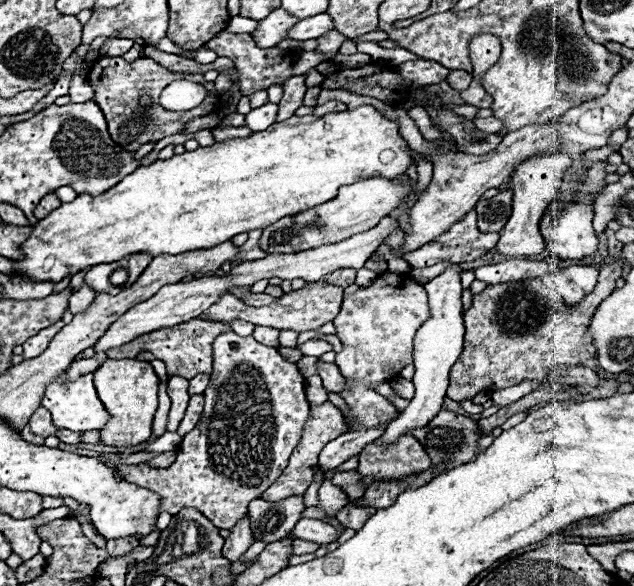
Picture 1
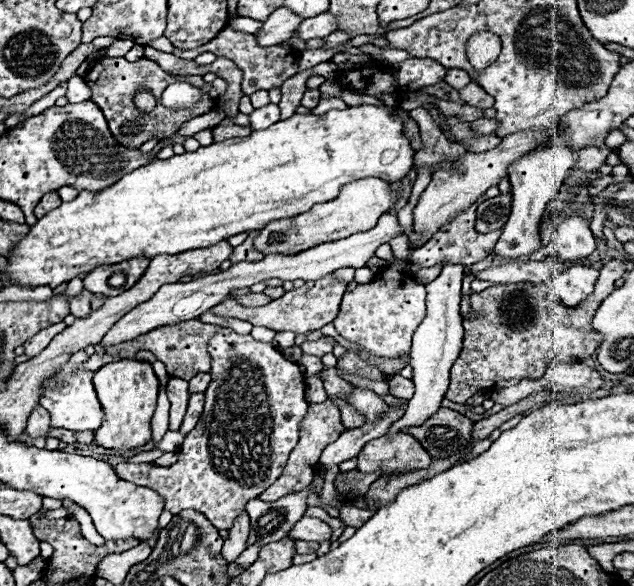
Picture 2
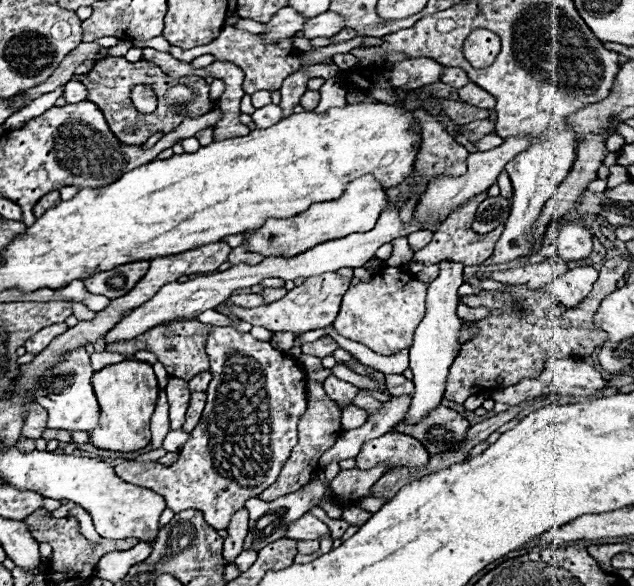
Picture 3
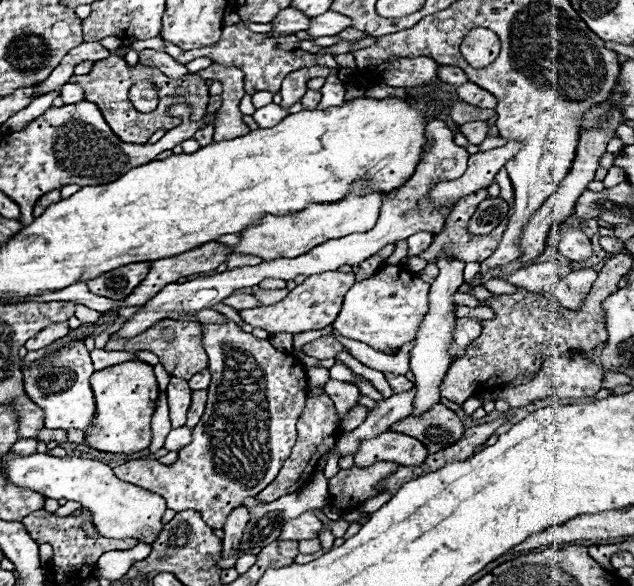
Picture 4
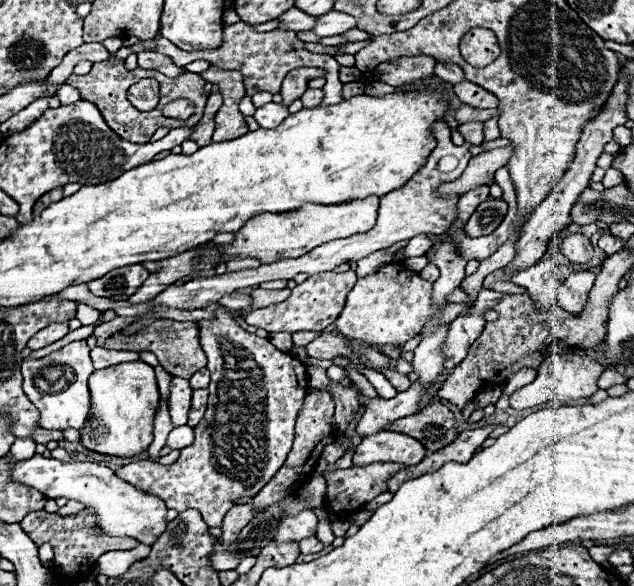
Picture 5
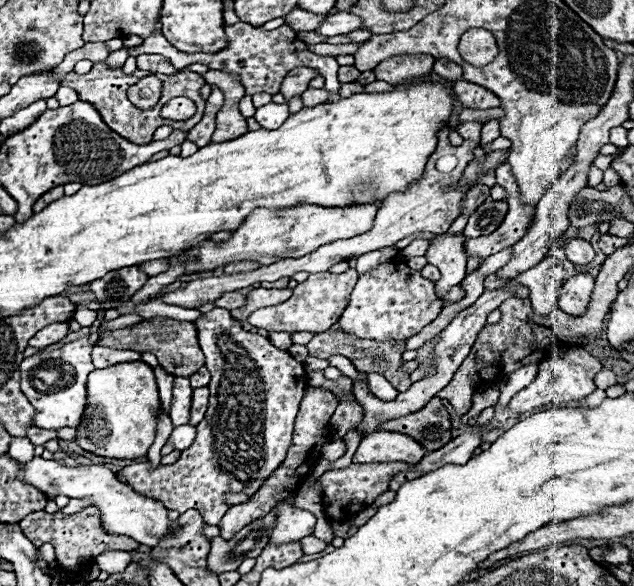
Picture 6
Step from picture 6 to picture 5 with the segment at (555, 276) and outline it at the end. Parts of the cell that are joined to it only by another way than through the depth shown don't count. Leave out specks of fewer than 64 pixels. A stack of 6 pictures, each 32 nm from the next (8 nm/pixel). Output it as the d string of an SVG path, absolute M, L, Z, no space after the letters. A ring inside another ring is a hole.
M554 256L546 262L538 262L528 270L520 270L510 276L510 282L514 282L516 286L524 286L532 294L540 310L548 310L552 304L556 304L556 288L560 280L560 264Z

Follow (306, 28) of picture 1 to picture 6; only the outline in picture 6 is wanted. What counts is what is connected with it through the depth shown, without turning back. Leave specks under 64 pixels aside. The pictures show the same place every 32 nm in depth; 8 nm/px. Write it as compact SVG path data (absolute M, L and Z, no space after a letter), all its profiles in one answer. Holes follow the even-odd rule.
M336 12L336 14L328 14L324 18L324 22L320 24L320 28L316 28L316 34L322 36L338 36L338 34L348 34L352 30L360 28L360 18L356 18L354 14L348 12Z

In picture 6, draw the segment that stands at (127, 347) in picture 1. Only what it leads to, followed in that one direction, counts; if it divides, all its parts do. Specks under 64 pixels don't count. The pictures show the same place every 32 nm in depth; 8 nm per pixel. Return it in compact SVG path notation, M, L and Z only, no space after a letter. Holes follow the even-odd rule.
M152 318L150 322L142 322L142 324L124 328L124 330L110 332L102 340L98 340L98 344L108 346L108 348L116 348L116 350L150 352L158 358L160 366L172 376L188 378L204 366L204 354L198 346L194 322L180 322L180 320L172 320L172 318Z

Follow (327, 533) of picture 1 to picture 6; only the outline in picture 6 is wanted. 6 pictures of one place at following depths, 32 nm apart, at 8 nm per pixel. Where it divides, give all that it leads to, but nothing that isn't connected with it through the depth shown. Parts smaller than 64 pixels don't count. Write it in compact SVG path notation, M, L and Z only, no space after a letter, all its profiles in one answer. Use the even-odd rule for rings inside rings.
M278 502L278 516L276 516L276 526L270 532L270 542L280 544L280 542L292 542L292 540L302 540L306 536L314 534L316 526L316 516L308 510L296 510L286 502Z

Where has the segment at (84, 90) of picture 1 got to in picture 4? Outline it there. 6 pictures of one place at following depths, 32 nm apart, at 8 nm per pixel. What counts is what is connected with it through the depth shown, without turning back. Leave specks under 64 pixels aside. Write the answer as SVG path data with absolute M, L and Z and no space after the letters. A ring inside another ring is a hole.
M68 82L68 84L64 84L64 86L62 86L62 94L60 94L60 98L64 100L64 104L80 102L80 100L84 100L84 90L82 90L78 84Z

